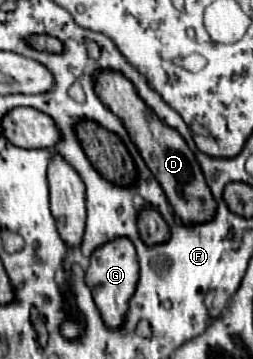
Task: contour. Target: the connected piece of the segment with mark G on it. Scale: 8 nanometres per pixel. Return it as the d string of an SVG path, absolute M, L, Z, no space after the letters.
M116 237L94 249L90 255L90 267L86 269L86 285L92 289L94 301L102 313L102 319L108 327L120 327L124 313L128 309L128 299L134 293L138 283L138 257L132 241L128 237Z

